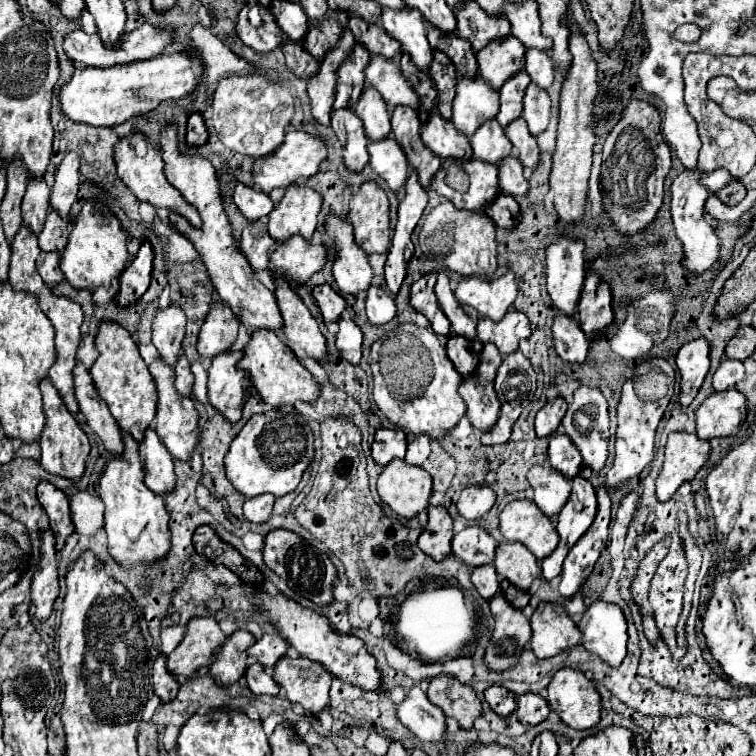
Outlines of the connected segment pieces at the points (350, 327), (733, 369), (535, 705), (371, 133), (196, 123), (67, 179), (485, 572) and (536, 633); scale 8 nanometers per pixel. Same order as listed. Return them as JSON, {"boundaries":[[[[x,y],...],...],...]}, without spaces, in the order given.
{"boundaries":[[[[339,319],[339,331],[335,337],[335,347],[347,359],[351,365],[359,365],[361,359],[361,343],[363,343],[363,333],[351,319]]],[[[723,359],[719,369],[713,375],[713,389],[719,391],[727,391],[733,389],[745,375],[745,367],[739,361],[731,361],[731,359]]],[[[525,693],[517,701],[517,717],[523,725],[537,725],[547,719],[549,715],[549,705],[541,695],[535,693]]],[[[365,87],[353,109],[363,121],[365,133],[371,141],[379,141],[391,133],[391,119],[389,119],[387,103],[383,101],[383,97],[379,97],[375,89]]],[[[191,113],[189,121],[187,121],[187,143],[189,145],[203,145],[207,143],[209,133],[205,127],[205,121],[199,113]]],[[[67,153],[63,163],[55,173],[55,185],[51,191],[51,209],[59,217],[67,219],[71,205],[79,191],[79,159],[73,153]]],[[[493,565],[475,567],[471,573],[471,581],[483,599],[491,599],[499,591],[499,579]]],[[[547,601],[539,605],[541,607],[537,607],[531,617],[531,649],[539,659],[553,657],[559,651],[569,649],[581,641],[581,633],[563,605]]]]}

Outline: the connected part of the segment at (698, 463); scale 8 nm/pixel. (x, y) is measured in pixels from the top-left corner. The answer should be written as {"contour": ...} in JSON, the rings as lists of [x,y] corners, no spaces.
{"contour":[[[685,431],[669,433],[665,445],[665,461],[655,481],[657,499],[669,501],[685,481],[691,481],[697,475],[697,471],[705,465],[707,459],[709,459],[707,441]]]}

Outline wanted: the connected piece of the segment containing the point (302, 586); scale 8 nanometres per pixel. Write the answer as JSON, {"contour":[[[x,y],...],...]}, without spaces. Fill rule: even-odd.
{"contour":[[[285,529],[271,531],[265,537],[263,559],[265,559],[265,565],[271,571],[275,571],[281,579],[285,579],[289,583],[289,587],[297,595],[311,599],[319,607],[331,605],[335,601],[335,597],[333,597],[333,583],[337,581],[337,569],[335,569],[335,565],[331,563],[331,559],[327,557],[327,553],[323,553],[317,547],[309,545],[305,539],[301,539],[293,531],[285,531]],[[323,573],[325,573],[325,579],[323,579]]]}

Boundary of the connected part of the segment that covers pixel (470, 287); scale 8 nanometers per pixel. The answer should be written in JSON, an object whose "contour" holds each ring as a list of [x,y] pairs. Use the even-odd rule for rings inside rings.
{"contour":[[[505,273],[501,277],[485,279],[485,277],[467,277],[461,279],[455,297],[463,305],[471,305],[479,311],[481,317],[499,321],[513,305],[519,289],[513,273]]]}

